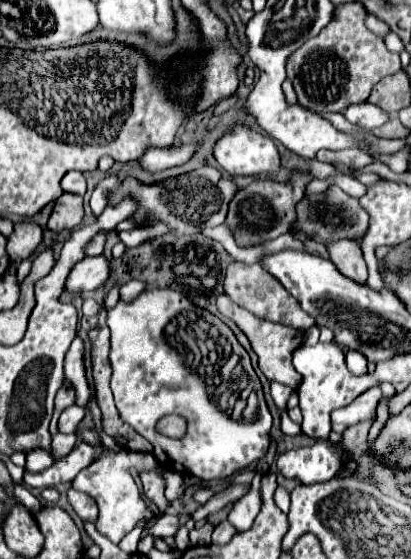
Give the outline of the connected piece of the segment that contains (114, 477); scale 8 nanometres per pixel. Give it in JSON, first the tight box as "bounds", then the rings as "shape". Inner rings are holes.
{"bounds":[73,450,156,543],"shape":[[[124,450],[121,453],[105,453],[95,459],[89,467],[85,467],[75,479],[73,479],[73,489],[83,491],[91,495],[97,505],[99,505],[99,519],[97,519],[97,531],[105,537],[109,537],[113,543],[119,543],[125,533],[129,533],[135,523],[143,517],[151,519],[153,513],[147,509],[145,501],[141,499],[139,487],[131,475],[131,469],[135,465],[145,465],[143,462],[156,462],[154,455],[151,453]],[[141,462],[141,463],[137,463]]]}

